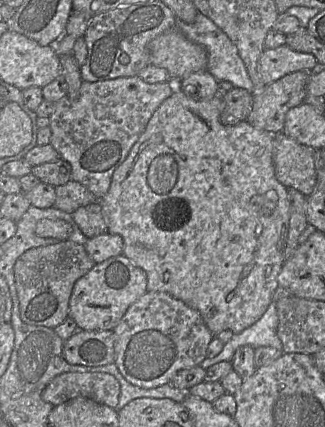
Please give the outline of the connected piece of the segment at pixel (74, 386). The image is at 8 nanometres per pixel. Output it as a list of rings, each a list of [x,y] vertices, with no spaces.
[[[62,373],[53,378],[42,393],[42,399],[54,406],[76,397],[85,397],[111,408],[116,408],[120,384],[107,373]]]

